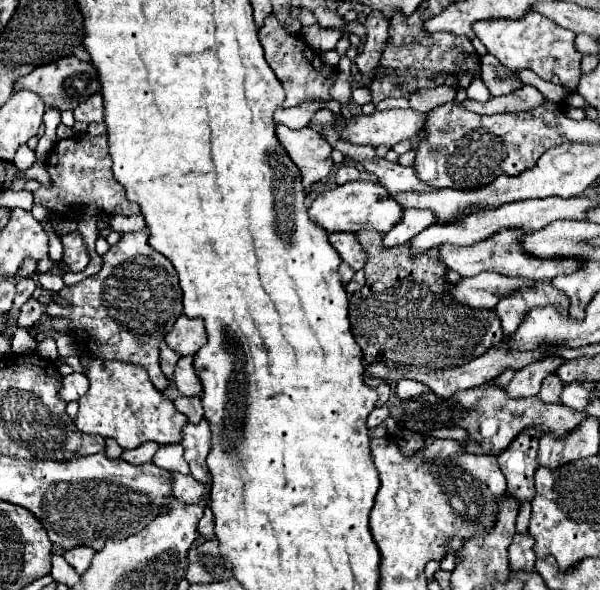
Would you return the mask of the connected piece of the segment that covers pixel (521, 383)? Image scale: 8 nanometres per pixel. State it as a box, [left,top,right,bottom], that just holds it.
[505,356,567,398]

